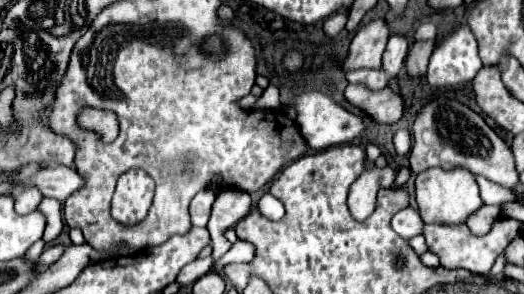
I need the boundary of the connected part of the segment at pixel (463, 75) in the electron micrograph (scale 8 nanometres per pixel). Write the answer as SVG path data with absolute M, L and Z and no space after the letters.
M461 24L449 36L435 40L426 79L431 88L451 88L471 82L481 66L473 32L467 24Z

